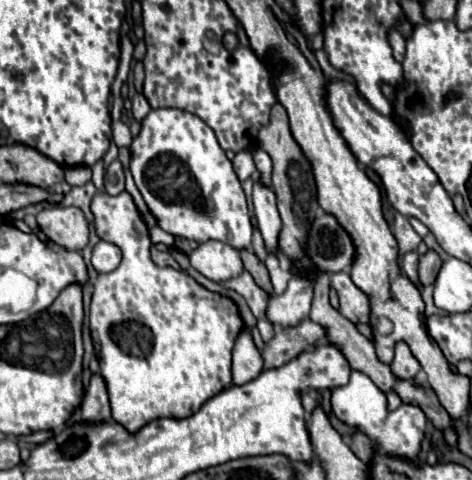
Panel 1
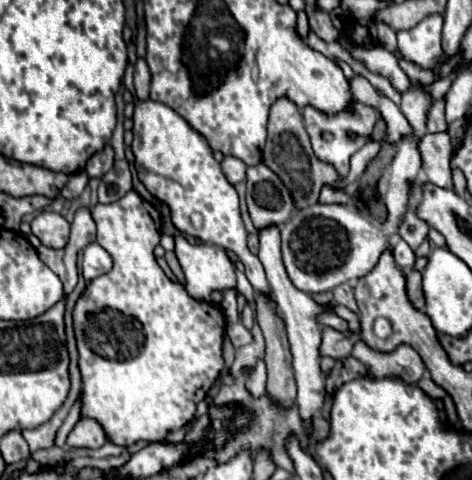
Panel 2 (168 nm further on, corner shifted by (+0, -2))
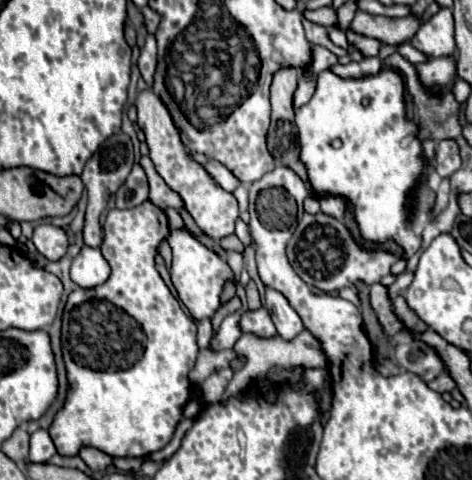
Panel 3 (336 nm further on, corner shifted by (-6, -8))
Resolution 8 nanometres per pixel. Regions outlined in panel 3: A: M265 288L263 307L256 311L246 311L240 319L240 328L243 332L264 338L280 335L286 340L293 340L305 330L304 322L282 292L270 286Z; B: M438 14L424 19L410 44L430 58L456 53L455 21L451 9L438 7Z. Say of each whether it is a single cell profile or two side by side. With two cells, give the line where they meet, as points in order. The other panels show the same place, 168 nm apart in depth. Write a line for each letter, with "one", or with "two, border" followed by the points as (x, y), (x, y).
A: two, border (263, 307), (271, 317), (271, 322), (277, 334)
B: one

